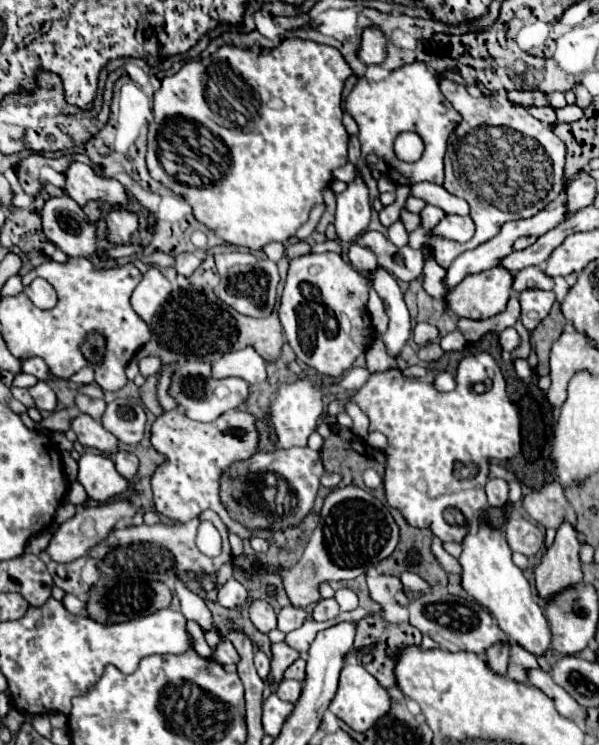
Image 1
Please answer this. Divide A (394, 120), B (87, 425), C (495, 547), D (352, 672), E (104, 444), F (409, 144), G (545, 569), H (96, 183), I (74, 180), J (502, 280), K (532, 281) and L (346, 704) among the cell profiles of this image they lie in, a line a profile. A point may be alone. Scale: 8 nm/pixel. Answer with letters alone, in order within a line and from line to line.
A
B E
C
D L
F
G
H I
J
K

